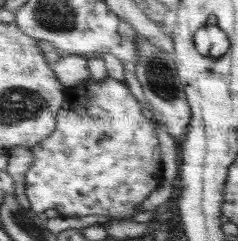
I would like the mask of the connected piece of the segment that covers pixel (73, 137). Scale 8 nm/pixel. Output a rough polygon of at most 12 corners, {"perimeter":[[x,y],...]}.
{"perimeter":[[88,77],[31,148],[37,214],[131,219],[164,181],[127,84]]}

